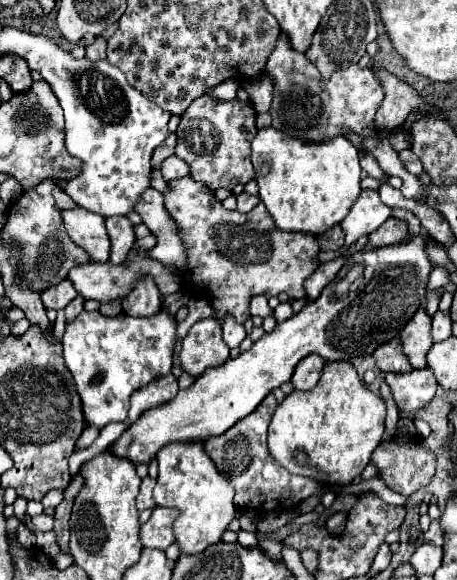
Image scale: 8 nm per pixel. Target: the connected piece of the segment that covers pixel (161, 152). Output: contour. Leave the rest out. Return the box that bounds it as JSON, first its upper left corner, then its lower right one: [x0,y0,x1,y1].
[151,133,177,169]

